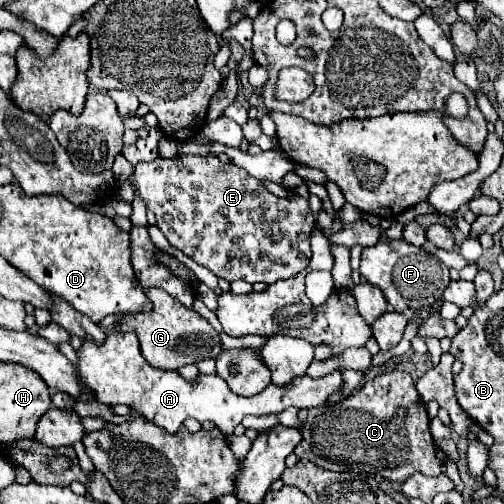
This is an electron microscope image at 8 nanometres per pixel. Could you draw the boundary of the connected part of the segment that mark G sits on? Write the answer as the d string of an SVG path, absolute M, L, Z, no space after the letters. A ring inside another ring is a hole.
M148 288L146 296L152 300L154 310L126 316L118 332L136 332L140 340L140 350L150 366L160 370L178 370L180 366L196 364L204 358L216 358L222 352L220 334L194 308L182 306L178 300L174 300L160 288Z

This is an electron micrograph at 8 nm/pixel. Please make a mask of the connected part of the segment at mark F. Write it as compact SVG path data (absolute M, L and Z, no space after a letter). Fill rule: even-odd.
M382 236L378 244L362 250L360 274L384 292L388 304L392 304L396 312L434 304L450 282L448 266L442 264L436 256L428 254L424 248L410 246L406 240L392 240L386 236Z

